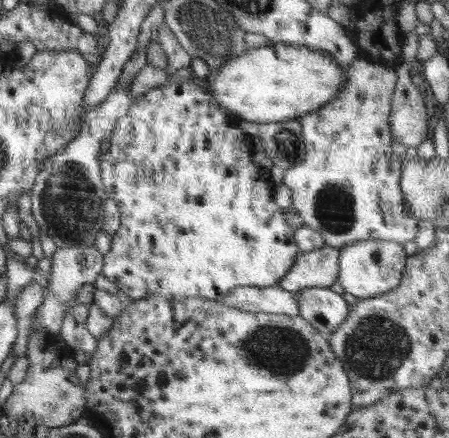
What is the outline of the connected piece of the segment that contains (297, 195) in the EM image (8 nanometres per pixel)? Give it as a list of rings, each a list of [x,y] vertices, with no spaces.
[[[358,59],[351,61],[345,72],[345,82],[339,89],[339,92],[330,98],[327,103],[320,106],[318,110],[311,111],[306,115],[303,115],[298,120],[301,123],[301,136],[304,143],[305,153],[301,156],[300,161],[296,165],[292,165],[285,171],[284,185],[290,189],[290,195],[292,196],[292,209],[296,209],[298,217],[304,222],[304,226],[311,227],[314,231],[317,231],[327,247],[342,248],[355,242],[362,242],[364,240],[384,240],[388,242],[396,242],[398,244],[406,244],[416,239],[416,232],[418,227],[418,220],[411,216],[411,210],[408,206],[408,202],[402,196],[400,190],[400,177],[402,177],[402,166],[404,161],[398,157],[391,148],[393,140],[391,129],[389,126],[390,114],[392,111],[391,97],[397,82],[397,73],[395,69],[388,68],[382,64],[372,63],[366,59]]]

